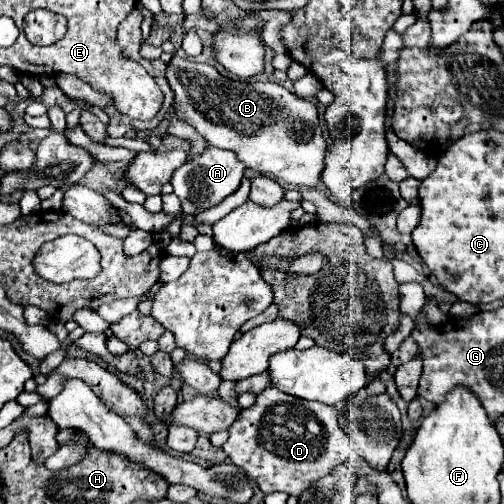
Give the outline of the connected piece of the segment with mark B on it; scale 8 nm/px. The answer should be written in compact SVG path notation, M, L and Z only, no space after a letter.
M172 56L166 80L174 90L174 110L194 126L202 138L216 146L234 150L246 168L284 180L294 186L316 190L322 186L326 140L318 122L316 106L298 98L276 82L238 82L222 76L214 66Z

